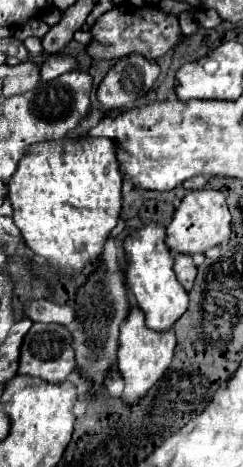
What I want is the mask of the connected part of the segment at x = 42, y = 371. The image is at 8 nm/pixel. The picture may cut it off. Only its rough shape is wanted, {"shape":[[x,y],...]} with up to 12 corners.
{"shape":[[34,324],[18,374],[60,384],[74,372],[70,330]]}

